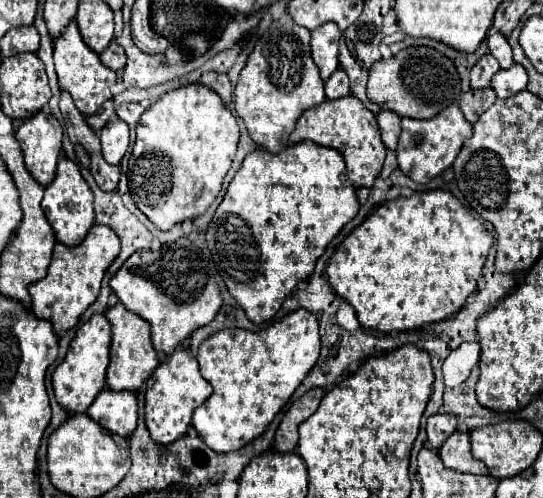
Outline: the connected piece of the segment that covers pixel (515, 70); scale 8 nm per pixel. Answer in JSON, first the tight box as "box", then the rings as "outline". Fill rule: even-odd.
{"box":[491,64,527,100],"outline":[[[513,64],[507,70],[499,70],[491,82],[491,88],[495,90],[499,100],[515,96],[517,92],[525,90],[525,86],[527,86],[527,72],[521,64]]]}

